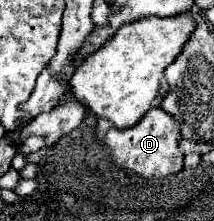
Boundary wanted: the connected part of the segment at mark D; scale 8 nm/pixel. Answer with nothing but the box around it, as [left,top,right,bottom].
[97,109,183,179]

